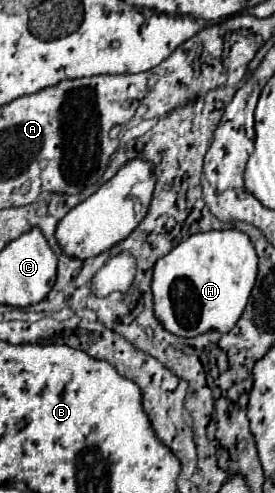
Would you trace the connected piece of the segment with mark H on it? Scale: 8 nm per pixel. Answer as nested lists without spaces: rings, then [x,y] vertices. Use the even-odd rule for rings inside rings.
[[[226,229],[190,235],[154,265],[154,315],[166,331],[178,337],[196,337],[210,329],[226,333],[240,319],[256,273],[258,257],[246,233]]]

